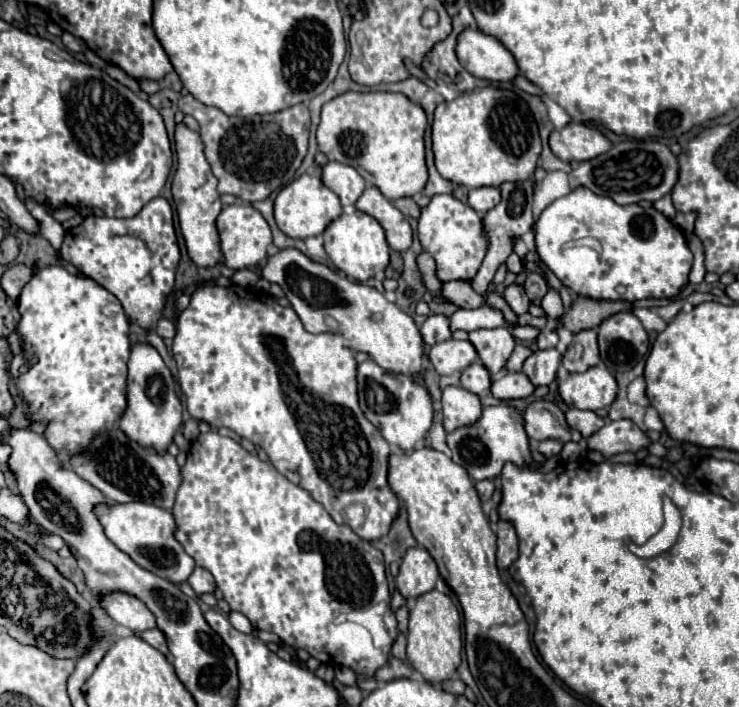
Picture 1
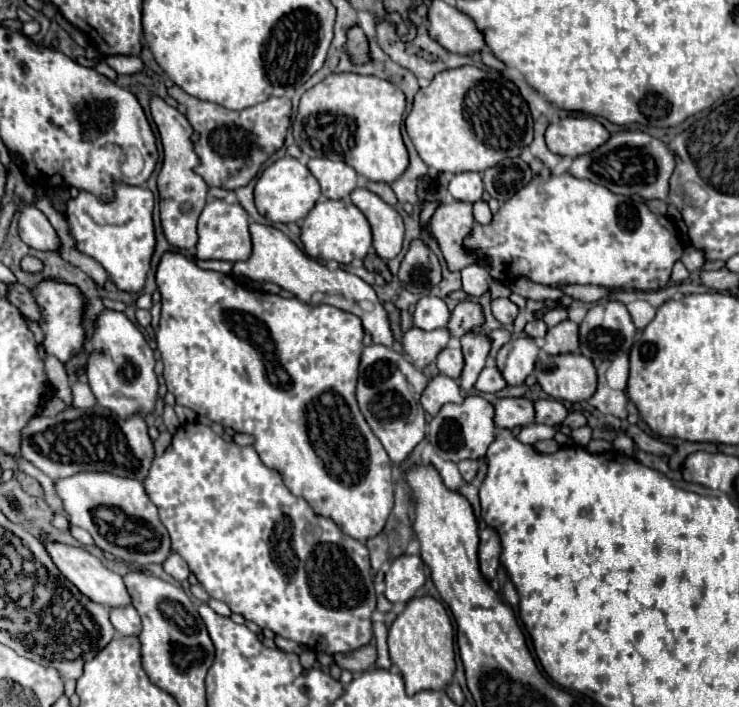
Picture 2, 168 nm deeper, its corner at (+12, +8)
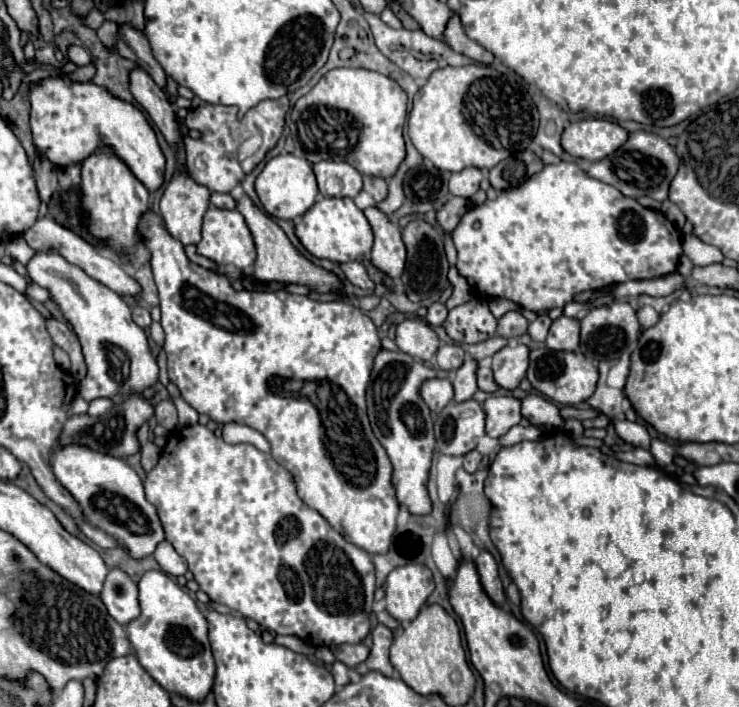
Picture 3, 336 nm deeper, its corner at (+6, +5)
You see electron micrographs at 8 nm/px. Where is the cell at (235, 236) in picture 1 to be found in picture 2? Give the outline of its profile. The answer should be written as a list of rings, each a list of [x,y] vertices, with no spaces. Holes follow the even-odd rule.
[[[210,199],[198,219],[198,259],[222,259],[222,261],[244,261],[250,257],[252,239],[250,239],[250,217],[238,203],[226,203],[224,199]]]

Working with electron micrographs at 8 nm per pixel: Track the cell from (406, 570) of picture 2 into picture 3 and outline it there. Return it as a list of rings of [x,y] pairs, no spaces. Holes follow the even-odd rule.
[[[422,564],[398,566],[388,574],[384,590],[388,614],[398,622],[410,622],[434,592],[432,572]]]

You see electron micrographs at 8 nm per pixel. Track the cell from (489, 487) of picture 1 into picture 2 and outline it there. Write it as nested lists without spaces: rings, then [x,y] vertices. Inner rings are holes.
[[[464,461],[464,463],[458,463],[458,469],[460,469],[460,475],[464,481],[472,481],[476,477],[476,471],[478,471],[478,463],[474,461]]]

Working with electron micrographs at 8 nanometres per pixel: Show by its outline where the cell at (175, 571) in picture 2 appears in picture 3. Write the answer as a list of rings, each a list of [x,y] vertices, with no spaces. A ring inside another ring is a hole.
[[[162,542],[162,544],[158,544],[158,548],[154,550],[154,558],[156,558],[156,562],[160,564],[160,568],[166,572],[166,574],[170,574],[170,576],[180,576],[180,574],[184,574],[186,570],[188,570],[188,566],[186,566],[186,560],[174,550],[174,546],[170,544],[170,542]]]

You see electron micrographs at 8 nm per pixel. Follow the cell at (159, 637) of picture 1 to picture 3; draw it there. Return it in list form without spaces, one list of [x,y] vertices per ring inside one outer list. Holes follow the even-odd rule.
[[[112,568],[104,580],[100,600],[104,602],[108,614],[122,626],[138,618],[138,586],[136,582],[120,568]]]

